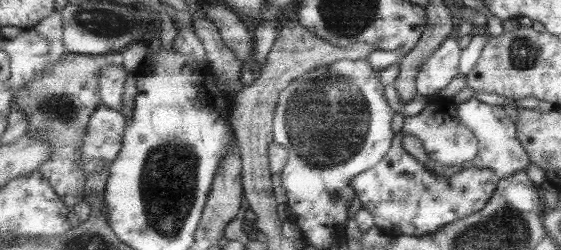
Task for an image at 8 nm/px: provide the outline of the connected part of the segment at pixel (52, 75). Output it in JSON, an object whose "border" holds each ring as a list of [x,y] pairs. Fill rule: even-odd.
{"border":[[[69,54],[53,68],[43,72],[23,90],[19,90],[17,109],[23,109],[31,121],[30,133],[51,141],[55,155],[39,172],[52,184],[67,205],[73,207],[86,201],[88,174],[82,165],[83,145],[91,118],[101,107],[102,59],[98,56]]]}

